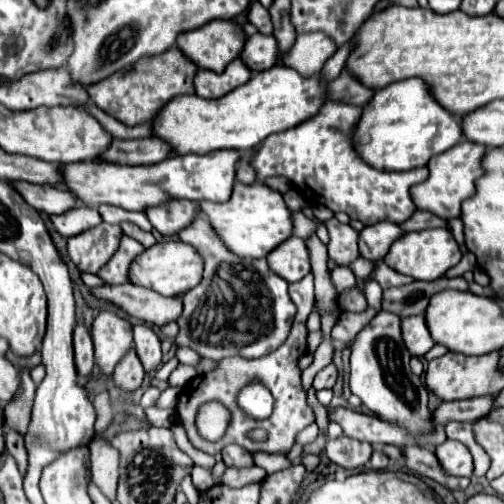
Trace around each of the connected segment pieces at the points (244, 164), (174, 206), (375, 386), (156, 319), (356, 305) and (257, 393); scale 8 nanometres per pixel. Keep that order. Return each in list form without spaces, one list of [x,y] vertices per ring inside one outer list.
[[[252,150],[244,152],[244,156],[242,156],[242,160],[238,162],[238,168],[236,168],[236,180],[244,182],[244,184],[252,184],[254,182],[254,170],[248,166],[248,156],[252,156]]]
[[[174,200],[166,202],[164,206],[150,208],[146,212],[150,224],[164,236],[180,234],[186,226],[190,226],[198,216],[202,214],[200,204],[190,202],[190,200]]]
[[[380,310],[354,338],[350,354],[350,392],[382,422],[404,428],[414,438],[422,438],[434,434],[436,426],[428,408],[428,388],[422,384],[420,376],[412,374],[408,366],[410,358],[412,354],[402,340],[400,316]]]
[[[136,284],[122,286],[102,286],[92,288],[94,296],[104,298],[120,306],[128,316],[140,318],[142,322],[150,322],[156,326],[166,326],[176,322],[182,314],[182,298],[180,296],[162,296],[148,288]]]
[[[356,288],[344,290],[339,295],[338,302],[345,311],[362,312],[367,308],[364,294]]]
[[[260,380],[248,382],[236,400],[240,410],[254,420],[266,420],[272,414],[272,394]]]

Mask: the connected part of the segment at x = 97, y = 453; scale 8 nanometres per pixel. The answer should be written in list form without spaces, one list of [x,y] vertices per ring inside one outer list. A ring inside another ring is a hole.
[[[94,438],[90,442],[90,458],[92,458],[92,478],[98,484],[104,494],[114,500],[116,498],[116,486],[120,476],[120,452],[114,450],[114,446],[108,444],[104,438]]]

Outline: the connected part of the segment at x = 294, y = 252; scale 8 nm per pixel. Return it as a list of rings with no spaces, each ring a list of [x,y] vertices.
[[[298,236],[288,238],[288,242],[268,254],[268,266],[286,282],[298,282],[312,270],[306,242]]]

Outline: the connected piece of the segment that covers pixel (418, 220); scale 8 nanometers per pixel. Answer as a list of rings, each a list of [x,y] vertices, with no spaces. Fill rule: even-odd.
[[[416,210],[416,214],[412,214],[412,218],[402,224],[402,228],[406,232],[424,230],[424,228],[446,228],[446,220],[440,218],[440,216],[436,216],[436,214],[432,214],[432,212]]]

